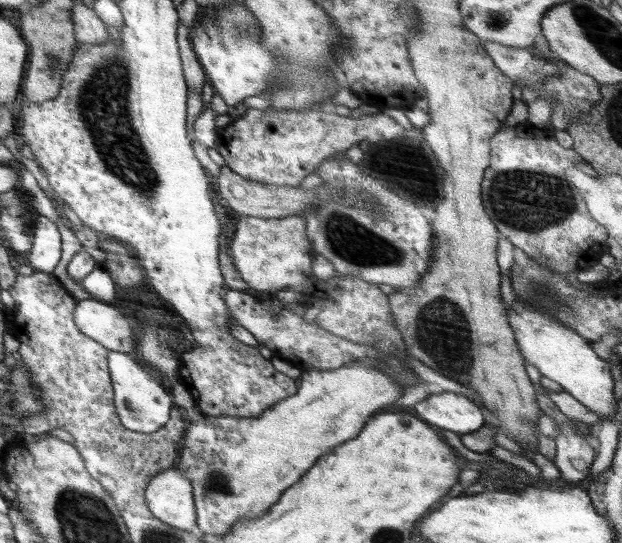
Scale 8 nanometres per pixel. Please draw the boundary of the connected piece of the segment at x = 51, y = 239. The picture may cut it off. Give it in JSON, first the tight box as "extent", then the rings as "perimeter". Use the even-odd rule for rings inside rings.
{"extent":[28,216,61,273],"perimeter":[[[41,216],[35,224],[36,242],[28,253],[30,266],[40,272],[52,273],[61,257],[61,234],[56,223]]]}

